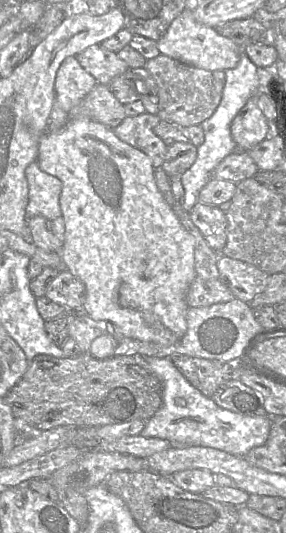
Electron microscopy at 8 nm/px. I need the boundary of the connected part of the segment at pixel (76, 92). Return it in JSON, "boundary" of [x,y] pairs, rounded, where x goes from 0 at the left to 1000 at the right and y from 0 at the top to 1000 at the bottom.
{"boundary":[[[262,105],[231,107],[196,137],[192,188],[224,208],[252,212],[336,158]]]}

